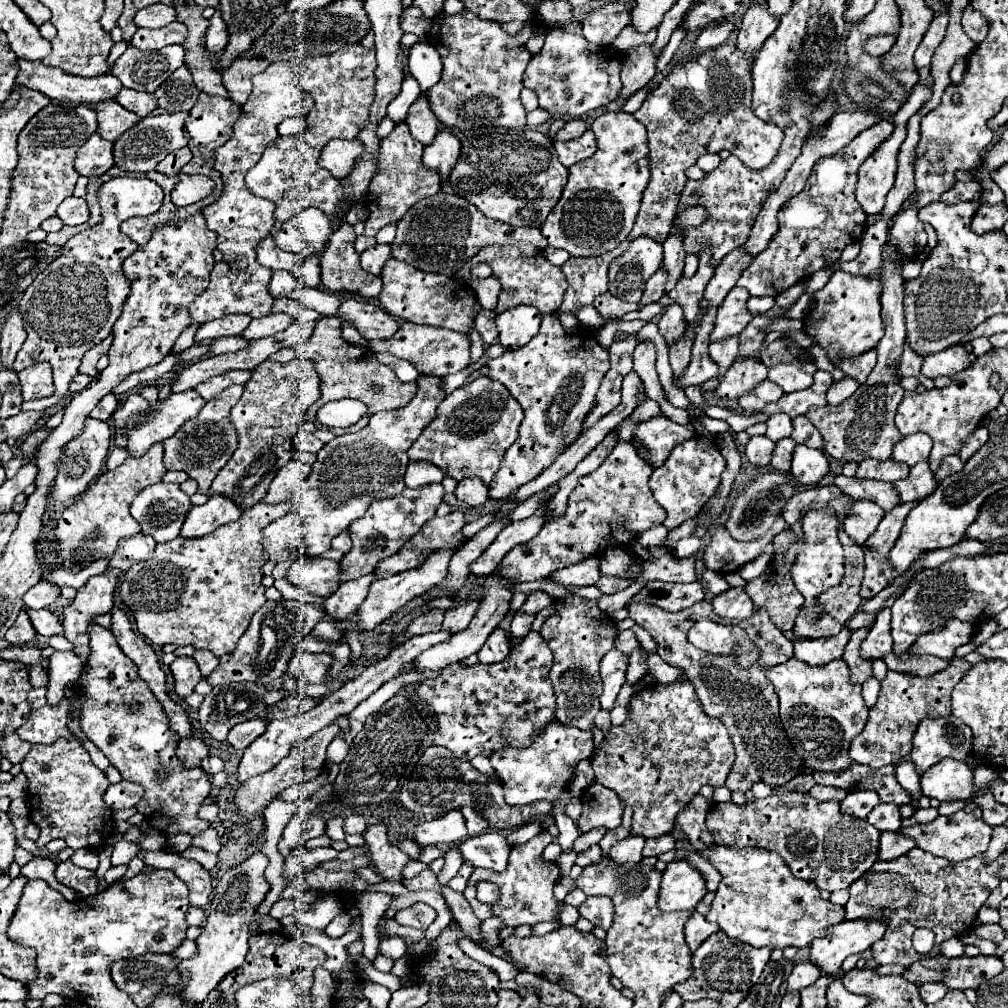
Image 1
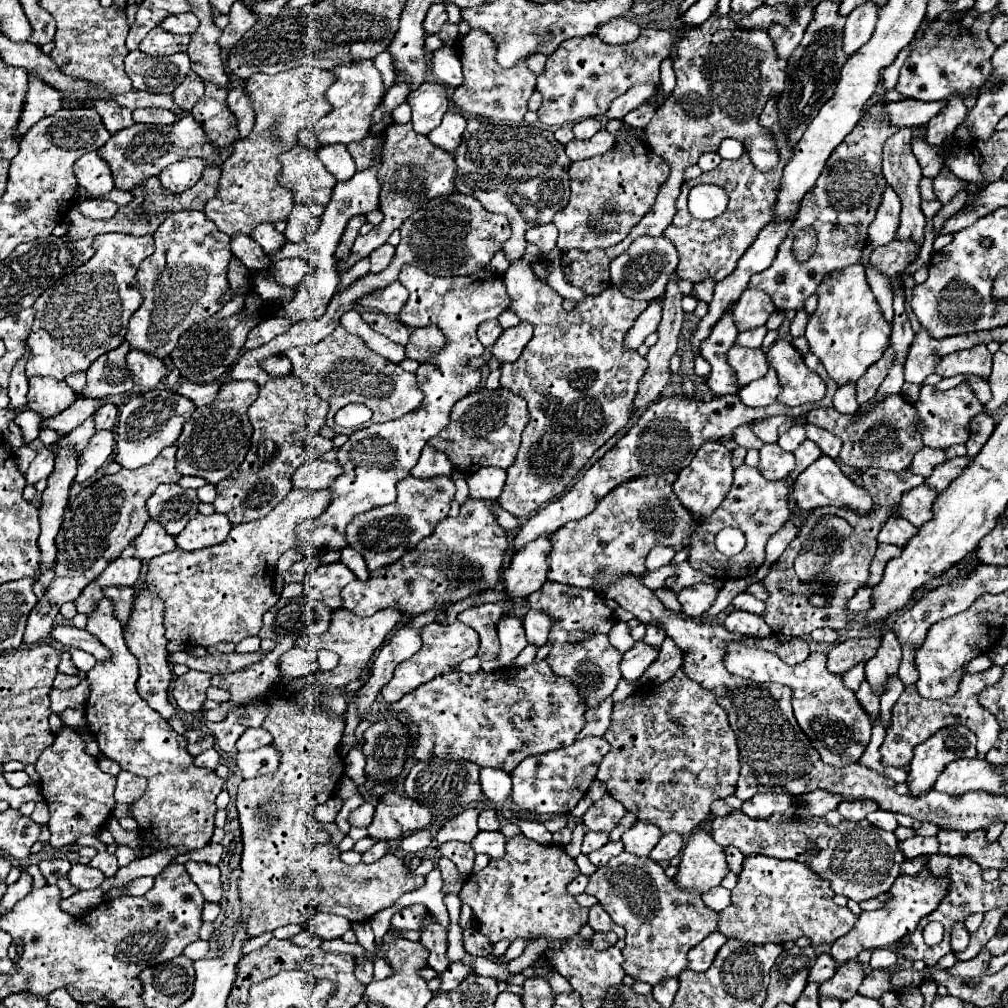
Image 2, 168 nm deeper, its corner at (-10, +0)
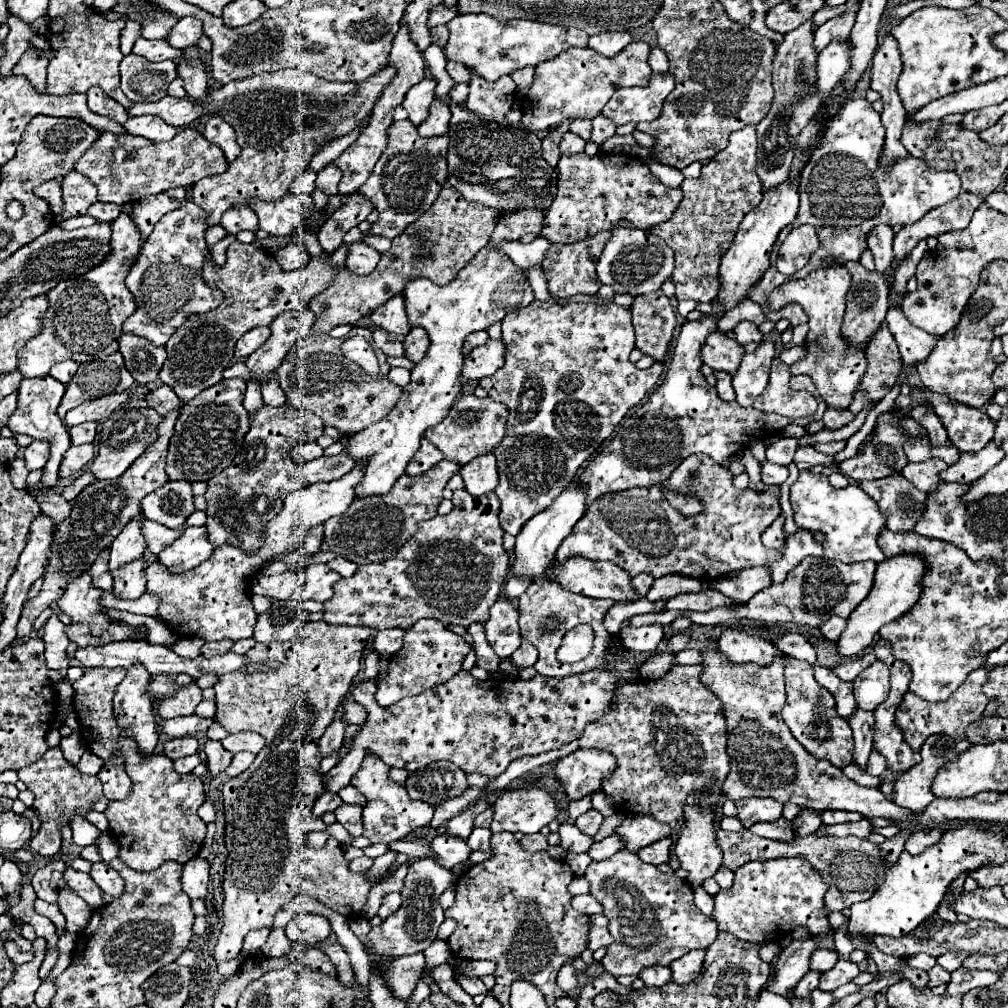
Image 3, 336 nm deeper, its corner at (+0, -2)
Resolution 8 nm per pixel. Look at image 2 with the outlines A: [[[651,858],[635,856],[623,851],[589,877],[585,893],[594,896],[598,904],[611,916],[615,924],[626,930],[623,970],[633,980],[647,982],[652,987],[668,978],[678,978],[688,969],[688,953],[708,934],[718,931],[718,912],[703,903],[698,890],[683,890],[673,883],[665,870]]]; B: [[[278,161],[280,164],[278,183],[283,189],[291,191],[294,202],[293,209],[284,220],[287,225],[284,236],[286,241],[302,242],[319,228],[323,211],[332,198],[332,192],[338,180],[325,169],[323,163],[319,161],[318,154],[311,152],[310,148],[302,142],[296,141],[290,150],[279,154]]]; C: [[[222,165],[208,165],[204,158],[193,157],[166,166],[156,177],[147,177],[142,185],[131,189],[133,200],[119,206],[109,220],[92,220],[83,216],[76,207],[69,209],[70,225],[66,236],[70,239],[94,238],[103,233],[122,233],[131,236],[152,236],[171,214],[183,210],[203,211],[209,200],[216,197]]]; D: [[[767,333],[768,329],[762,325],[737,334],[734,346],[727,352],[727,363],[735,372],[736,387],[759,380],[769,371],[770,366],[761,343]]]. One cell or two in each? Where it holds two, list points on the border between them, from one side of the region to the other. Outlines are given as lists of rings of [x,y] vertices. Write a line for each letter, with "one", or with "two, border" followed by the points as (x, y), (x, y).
A: one
B: two, border (294, 205), (297, 203), (319, 203), (324, 207)
C: two, border (206, 165), (197, 181), (182, 192), (172, 192), (165, 188), (159, 181), (159, 175)
D: two, border (734, 346), (748, 347), (762, 348)

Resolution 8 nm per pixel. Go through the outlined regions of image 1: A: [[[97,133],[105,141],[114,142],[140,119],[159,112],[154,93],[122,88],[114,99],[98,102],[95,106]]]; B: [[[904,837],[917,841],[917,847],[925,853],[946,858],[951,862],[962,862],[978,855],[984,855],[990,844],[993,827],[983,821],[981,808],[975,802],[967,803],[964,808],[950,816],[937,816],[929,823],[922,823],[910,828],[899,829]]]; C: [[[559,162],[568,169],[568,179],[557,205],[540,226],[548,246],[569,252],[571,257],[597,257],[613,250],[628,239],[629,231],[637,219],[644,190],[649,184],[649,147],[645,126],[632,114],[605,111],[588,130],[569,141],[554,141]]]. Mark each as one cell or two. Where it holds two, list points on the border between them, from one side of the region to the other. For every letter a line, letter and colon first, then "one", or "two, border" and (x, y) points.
A: two, border (114, 99), (126, 109), (132, 111), (139, 119)
B: one
C: two, border (588, 128), (595, 134), (596, 150), (590, 156), (576, 161), (568, 169)

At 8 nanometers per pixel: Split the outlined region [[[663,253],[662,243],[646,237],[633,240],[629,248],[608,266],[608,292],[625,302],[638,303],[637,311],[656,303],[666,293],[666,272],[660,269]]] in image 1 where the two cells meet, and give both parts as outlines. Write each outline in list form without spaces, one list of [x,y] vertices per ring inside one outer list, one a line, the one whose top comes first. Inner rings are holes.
[[[640,237],[608,266],[608,292],[625,302],[639,303],[649,278],[660,269],[662,243]]]
[[[657,269],[657,273],[653,274],[652,278],[649,278],[647,282],[643,296],[638,303],[637,311],[643,310],[647,304],[656,303],[663,295],[666,293],[664,291],[664,286],[666,282],[666,272],[662,269]]]

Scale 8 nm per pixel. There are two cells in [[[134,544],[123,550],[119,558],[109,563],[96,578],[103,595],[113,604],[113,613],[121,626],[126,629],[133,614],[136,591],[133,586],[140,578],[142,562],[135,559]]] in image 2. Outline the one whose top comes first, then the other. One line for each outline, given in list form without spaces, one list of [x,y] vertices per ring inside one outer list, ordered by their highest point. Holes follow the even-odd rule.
[[[134,544],[123,550],[119,558],[109,563],[109,566],[103,569],[103,573],[96,578],[99,588],[106,589],[110,587],[124,588],[136,585],[140,578],[142,562],[135,559]]]
[[[133,587],[103,589],[103,595],[113,604],[113,613],[119,620],[121,626],[126,629],[133,614],[133,604],[135,603],[136,591]]]

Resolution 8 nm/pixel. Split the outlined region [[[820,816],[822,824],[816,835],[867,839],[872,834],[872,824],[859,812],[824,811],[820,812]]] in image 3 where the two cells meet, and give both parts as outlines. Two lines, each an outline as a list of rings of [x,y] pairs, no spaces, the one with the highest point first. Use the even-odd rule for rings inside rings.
[[[824,811],[820,812],[823,825],[837,825],[862,820],[863,815],[853,811]]]
[[[867,817],[850,823],[843,823],[837,825],[823,825],[819,826],[816,835],[829,835],[836,837],[857,837],[867,839],[872,834],[872,824]]]

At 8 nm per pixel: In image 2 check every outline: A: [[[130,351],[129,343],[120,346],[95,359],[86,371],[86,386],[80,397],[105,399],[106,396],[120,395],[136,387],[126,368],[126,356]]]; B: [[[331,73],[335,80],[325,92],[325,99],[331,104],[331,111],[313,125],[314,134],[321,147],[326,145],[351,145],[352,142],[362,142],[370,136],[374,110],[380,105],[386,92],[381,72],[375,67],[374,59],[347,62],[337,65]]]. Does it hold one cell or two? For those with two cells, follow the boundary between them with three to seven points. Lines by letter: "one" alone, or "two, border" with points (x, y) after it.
A: one
B: one

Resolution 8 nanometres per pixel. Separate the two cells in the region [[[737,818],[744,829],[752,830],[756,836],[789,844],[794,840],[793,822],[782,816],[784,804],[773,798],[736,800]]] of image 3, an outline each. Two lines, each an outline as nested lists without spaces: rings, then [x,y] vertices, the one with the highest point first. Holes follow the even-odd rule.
[[[757,798],[736,800],[737,818],[743,824],[744,829],[752,830],[758,822],[775,822],[781,818],[784,804],[773,798]]]
[[[781,816],[781,818],[775,820],[775,822],[758,822],[754,824],[752,833],[768,840],[789,844],[796,838],[792,823],[791,820],[787,820],[787,818],[785,819],[785,817]]]

